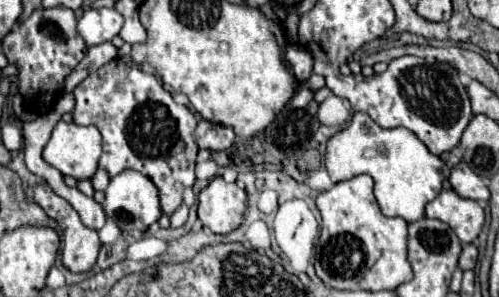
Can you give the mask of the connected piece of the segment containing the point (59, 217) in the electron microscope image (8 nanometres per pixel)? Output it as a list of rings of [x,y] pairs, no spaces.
[[[47,183],[35,185],[35,189],[33,189],[33,201],[35,201],[51,219],[55,219],[57,225],[61,227],[61,231],[63,231],[63,265],[65,265],[71,273],[85,273],[85,271],[89,271],[89,269],[95,265],[97,255],[99,255],[99,249],[101,249],[101,241],[99,241],[97,231],[87,229],[87,227],[81,223],[77,211],[75,211],[65,199],[61,199]]]

